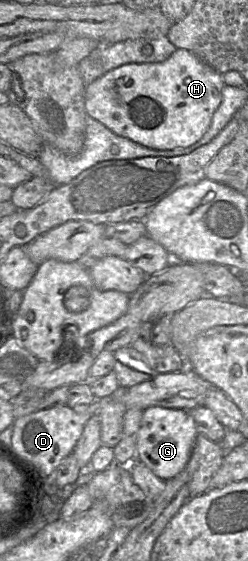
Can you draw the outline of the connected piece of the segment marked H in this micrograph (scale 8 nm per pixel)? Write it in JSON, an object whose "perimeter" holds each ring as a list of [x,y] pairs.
{"perimeter":[[[185,49],[159,63],[125,64],[85,88],[85,110],[114,134],[155,150],[185,148],[207,131],[222,101],[223,76]]]}

